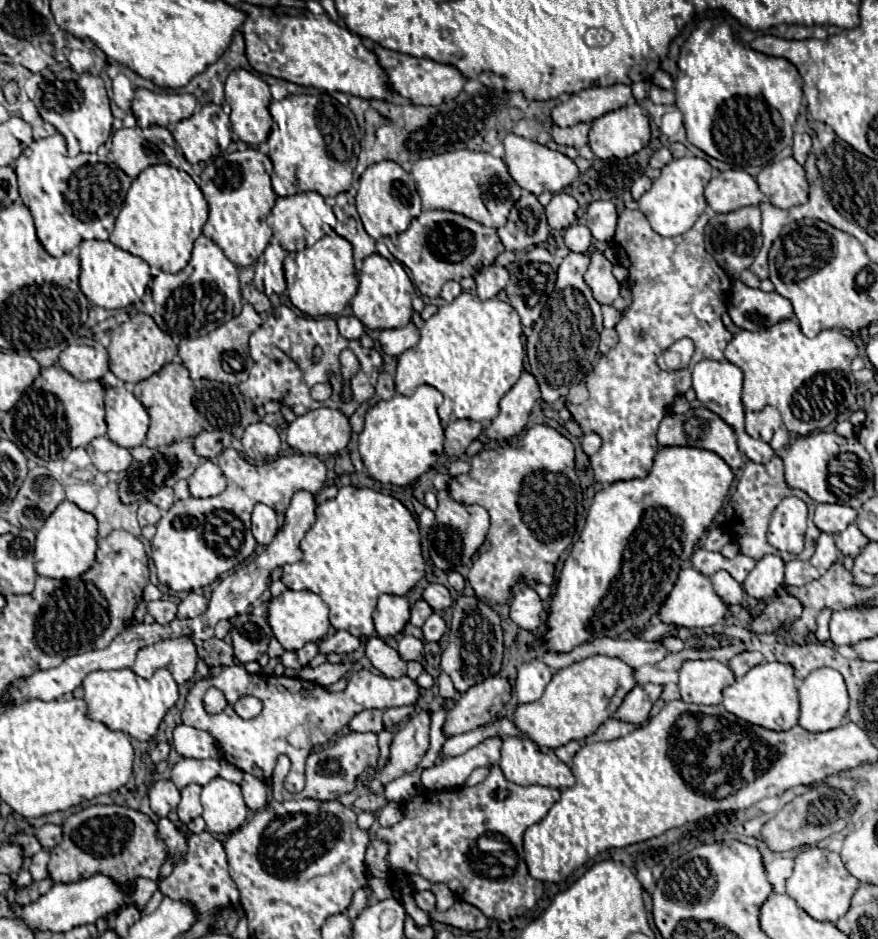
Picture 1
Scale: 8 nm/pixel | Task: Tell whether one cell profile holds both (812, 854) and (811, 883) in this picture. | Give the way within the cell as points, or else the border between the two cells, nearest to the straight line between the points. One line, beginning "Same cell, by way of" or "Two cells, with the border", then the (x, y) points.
Same cell, by way of (814, 869)

